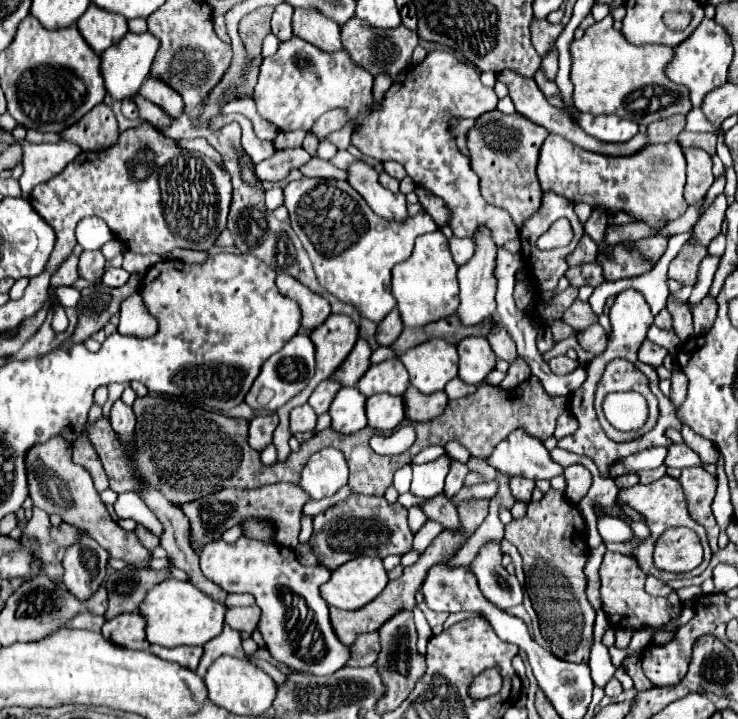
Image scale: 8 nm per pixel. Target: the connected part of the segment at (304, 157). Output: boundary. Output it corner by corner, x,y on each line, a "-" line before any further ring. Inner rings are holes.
288,148
288,150
280,150
276,154
272,154
270,158
262,160
256,166
256,174
260,180
272,180
272,182
280,182
284,180
290,170
304,166
312,156
304,150
304,148

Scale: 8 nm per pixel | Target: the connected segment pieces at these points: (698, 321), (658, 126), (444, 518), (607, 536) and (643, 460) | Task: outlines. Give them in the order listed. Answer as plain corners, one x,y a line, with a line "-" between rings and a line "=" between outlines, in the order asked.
706,296
700,304
692,306
690,310
692,310
692,316
694,316
694,334
698,334
698,336
706,334
716,320
716,310
718,310
716,300
=
672,116
672,118
664,118
658,122
652,122
648,126
648,136
654,144
666,144
670,140
674,140
686,126
686,118
684,116
=
443,493
425,500
421,508
428,519
441,523
446,529
453,531
460,529
457,507
=
602,516
598,518
598,534
604,542
630,542
632,530
618,518
=
664,447
636,452
634,456
628,456
626,460
618,460
618,464
614,464
614,468
610,470
610,478
618,478
620,474
632,474
632,472
640,472
640,470
658,468
666,456
667,448

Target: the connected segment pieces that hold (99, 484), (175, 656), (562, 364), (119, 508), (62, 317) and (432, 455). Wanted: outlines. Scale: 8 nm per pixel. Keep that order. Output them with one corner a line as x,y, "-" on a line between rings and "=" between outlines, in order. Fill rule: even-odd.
86,430
82,432
82,436
72,444
72,460
76,464
80,464
82,468
86,468
94,480
94,488
98,492
106,490
108,488
108,478
106,478
106,472
102,468
102,462
98,460
98,454
94,450
94,446
88,442
86,438
=
150,646
150,652
162,660
168,662
176,662
188,670
194,670
198,666
198,660
202,656
202,648
200,646
176,646
176,648
164,648
164,646
=
558,356
558,358
552,358
548,366
554,374
570,374
578,368
578,360
570,360
568,356
=
134,492
118,494
118,498
114,502
114,512
118,514
118,518
132,518
138,524
150,528
156,538
160,538
162,532
164,532
162,522
156,520
154,512
150,512
150,508
146,508
144,500
138,494
134,494
=
57,299
54,300
54,302
52,302
52,310
54,312
53,319
52,319
52,328
57,332
64,332
67,329
69,322
65,314
64,308
61,305
59,305
-
54,306
60,306
60,310
58,310
58,312
54,312
=
428,446
428,448
424,448
420,454
416,454
414,456
414,464
426,464
426,462
432,462
432,460
436,460
436,458
440,458
444,454
444,448
442,446

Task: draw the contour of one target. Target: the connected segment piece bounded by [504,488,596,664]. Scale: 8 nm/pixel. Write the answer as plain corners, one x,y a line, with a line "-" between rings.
550,488
540,502
530,502
528,512
524,518
510,522
504,526
504,538
512,542
522,560
524,560
524,574
526,574
526,590
532,600
532,606
540,618
540,630
542,636
550,644
550,652
566,662
588,662
590,648
594,642
594,618
596,612
592,604
586,598
586,576
584,576
584,564
588,560
588,546
586,546
586,526
584,518
580,516
578,508
570,504
564,496
564,492

